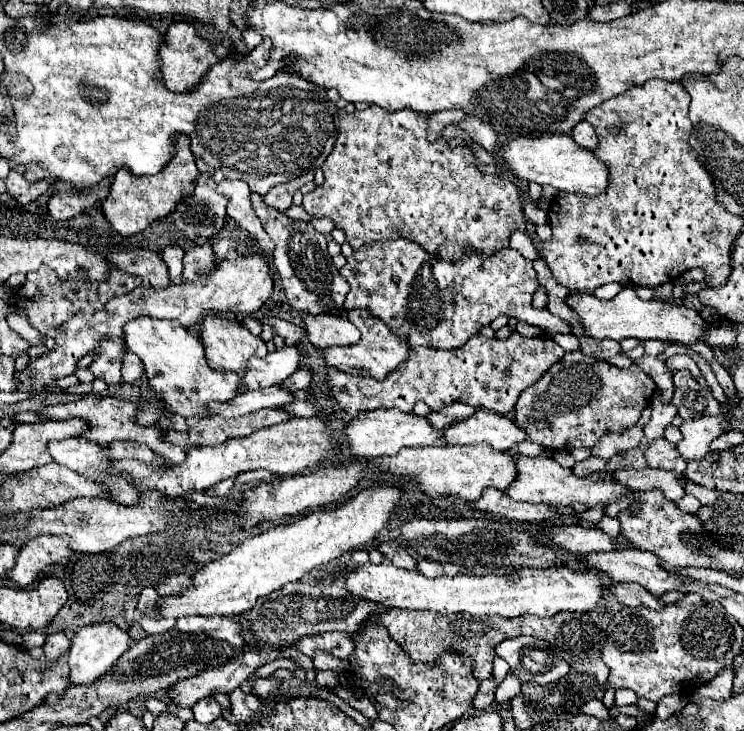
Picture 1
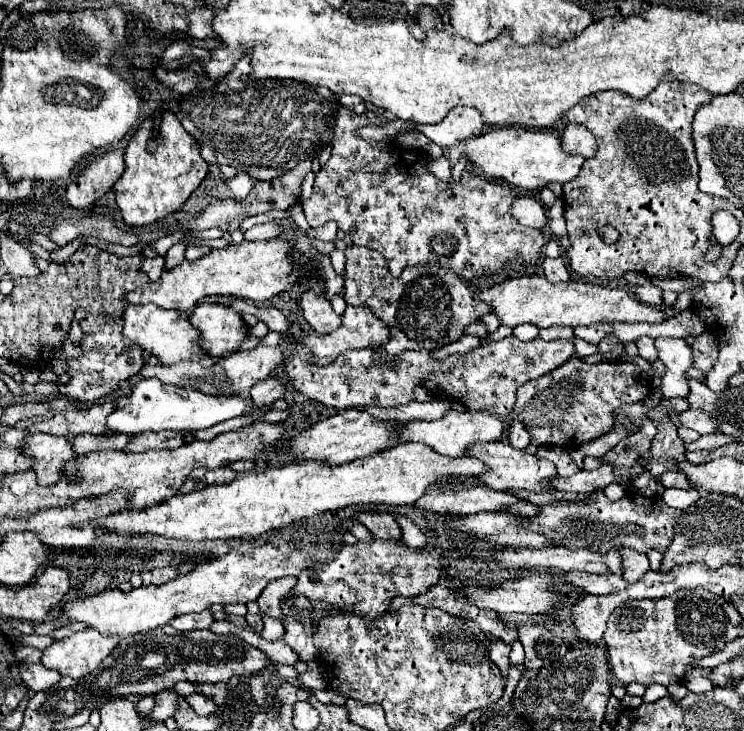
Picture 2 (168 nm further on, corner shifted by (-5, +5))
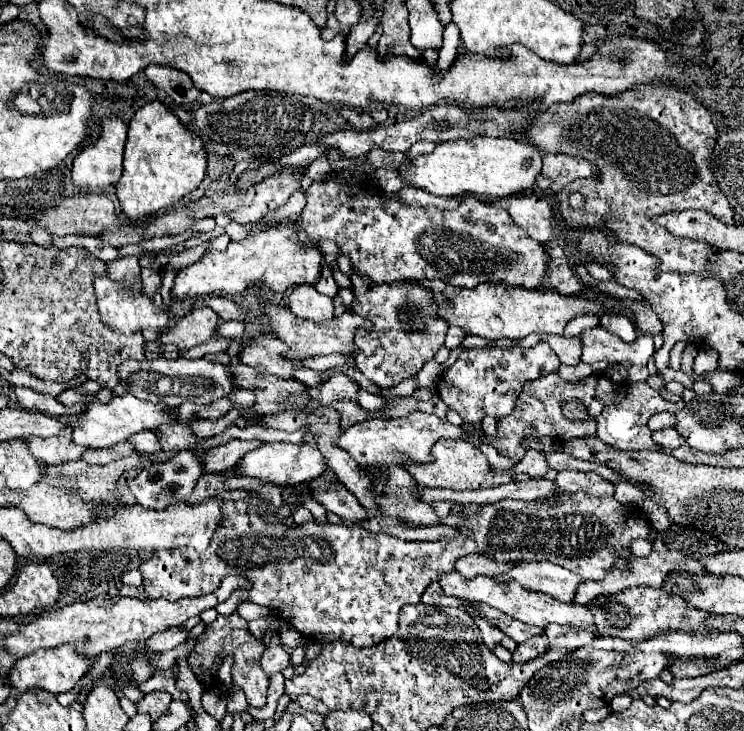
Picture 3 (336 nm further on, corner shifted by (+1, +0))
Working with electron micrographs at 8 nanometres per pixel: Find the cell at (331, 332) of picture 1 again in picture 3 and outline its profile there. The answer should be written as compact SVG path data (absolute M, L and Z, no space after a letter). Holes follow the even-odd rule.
M312 285L294 287L288 297L288 305L294 315L314 323L326 323L334 317L332 299L318 293Z

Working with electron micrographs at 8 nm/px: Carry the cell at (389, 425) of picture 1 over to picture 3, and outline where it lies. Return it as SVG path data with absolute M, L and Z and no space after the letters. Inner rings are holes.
M306 433L304 443L264 443L258 449L250 451L242 457L240 475L250 475L260 481L268 481L274 485L300 485L308 483L312 479L318 479L326 471L326 457L318 447L316 437L312 433Z

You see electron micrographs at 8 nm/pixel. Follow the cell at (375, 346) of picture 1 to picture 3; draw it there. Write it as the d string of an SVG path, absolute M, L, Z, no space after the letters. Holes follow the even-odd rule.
M268 305L266 307L266 313L270 317L270 323L272 323L272 331L276 333L276 337L280 337L288 347L288 357L292 359L308 359L308 357L316 357L316 355L332 355L332 353L340 353L340 355L352 355L354 353L354 335L358 329L364 329L364 331L372 331L372 323L364 317L356 317L354 313L350 311L344 311L342 315L334 317L332 321L328 321L326 325L314 325L312 321L306 321L306 319L300 319L296 317L294 313L290 313L288 309L284 307L274 307L274 305Z

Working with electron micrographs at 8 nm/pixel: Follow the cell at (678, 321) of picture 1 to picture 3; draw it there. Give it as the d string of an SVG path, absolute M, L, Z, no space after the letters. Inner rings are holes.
M420 281L424 283L424 287L432 289L436 299L442 299L444 295L448 299L454 301L452 309L440 309L440 317L444 317L448 321L448 325L458 325L462 329L466 329L472 335L480 335L486 339L502 339L502 337L510 337L510 339L524 339L530 333L554 333L554 335L562 335L566 323L572 317L578 315L596 315L602 317L606 313L610 313L608 307L596 303L596 301L588 301L576 295L560 295L552 289L522 289L522 287L510 287L510 285L488 285L482 283L474 289L458 289L452 287L444 281Z

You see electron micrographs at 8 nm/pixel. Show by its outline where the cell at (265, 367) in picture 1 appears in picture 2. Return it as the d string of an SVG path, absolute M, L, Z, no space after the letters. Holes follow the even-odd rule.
M260 344L252 350L238 350L238 352L234 352L234 356L226 356L226 360L216 360L216 364L212 364L210 368L204 368L202 364L194 364L194 362L172 364L172 366L144 364L144 368L138 374L142 378L158 378L158 380L162 380L162 384L174 384L174 386L180 386L180 388L198 388L200 392L210 392L210 394L244 396L244 394L250 392L250 388L256 382L272 376L274 370L278 366L282 366L282 362L284 362L284 354L282 354L280 346L270 348L270 346Z

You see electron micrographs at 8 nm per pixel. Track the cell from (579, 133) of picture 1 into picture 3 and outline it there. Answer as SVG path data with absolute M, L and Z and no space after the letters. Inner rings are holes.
M544 153L544 167L542 175L550 177L552 183L552 193L558 193L566 183L578 179L578 177L594 177L596 167L588 163L582 157L570 157L564 153Z

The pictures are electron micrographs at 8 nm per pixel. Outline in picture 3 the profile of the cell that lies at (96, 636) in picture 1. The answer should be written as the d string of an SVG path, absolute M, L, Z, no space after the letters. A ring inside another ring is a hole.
M72 643L54 647L54 649L40 649L28 657L22 657L20 661L16 661L16 665L10 671L10 683L18 691L26 691L30 687L42 687L54 695L66 693L78 683L80 677L84 677L90 671L92 663L94 663L94 659L80 653L76 649L76 645L72 645Z

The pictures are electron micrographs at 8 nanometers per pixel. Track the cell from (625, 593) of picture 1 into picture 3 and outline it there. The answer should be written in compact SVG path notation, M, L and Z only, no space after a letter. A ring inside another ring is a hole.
M520 563L504 575L496 575L498 581L514 579L526 589L548 593L562 603L574 603L576 589L584 579L554 563Z

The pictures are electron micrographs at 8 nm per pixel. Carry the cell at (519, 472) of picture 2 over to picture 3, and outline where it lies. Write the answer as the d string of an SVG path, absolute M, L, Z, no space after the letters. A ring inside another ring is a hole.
M438 441L432 447L432 455L434 455L434 463L416 465L416 469L408 469L412 473L412 477L424 487L480 489L480 487L492 487L492 485L502 485L502 483L514 481L514 475L494 469L488 463L486 455L470 441Z

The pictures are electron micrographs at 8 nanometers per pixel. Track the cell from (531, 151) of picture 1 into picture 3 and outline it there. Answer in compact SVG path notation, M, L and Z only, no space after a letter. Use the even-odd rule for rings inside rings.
M474 137L444 141L438 143L428 155L414 161L406 159L400 167L400 177L412 187L422 187L432 195L458 197L462 193L472 193L488 199L502 199L532 189L536 185L536 177L540 175L540 165L542 153L532 143L522 143L508 137Z

